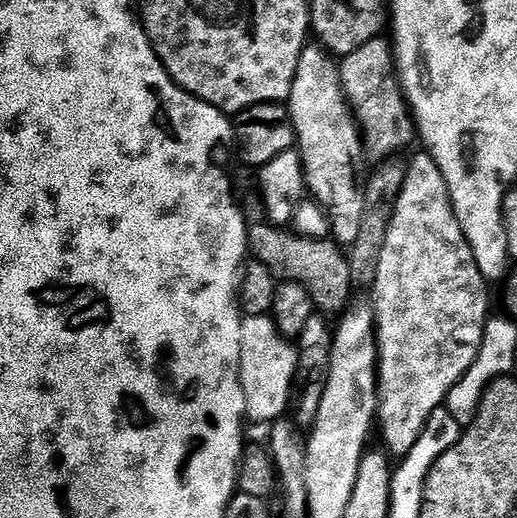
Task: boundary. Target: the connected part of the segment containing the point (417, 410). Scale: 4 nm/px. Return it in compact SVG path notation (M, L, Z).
M421 153L413 162L407 163L404 187L392 208L374 287L379 350L378 426L384 429L385 440L398 456L406 455L418 441L434 410L445 405L448 393L474 364L483 344L484 328L490 319L490 286L475 263L471 244L455 215L444 171L430 153Z

